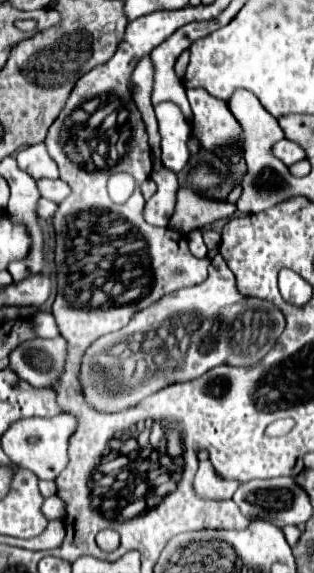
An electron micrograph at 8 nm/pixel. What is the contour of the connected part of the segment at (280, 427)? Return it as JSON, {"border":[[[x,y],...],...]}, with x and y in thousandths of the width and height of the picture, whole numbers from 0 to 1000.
{"border":[[[914,729],[914,733],[882,733],[882,736],[869,736],[869,740],[850,747],[850,754],[857,754],[863,761],[889,761],[889,757],[920,754],[927,747],[933,747],[933,733]]]}

